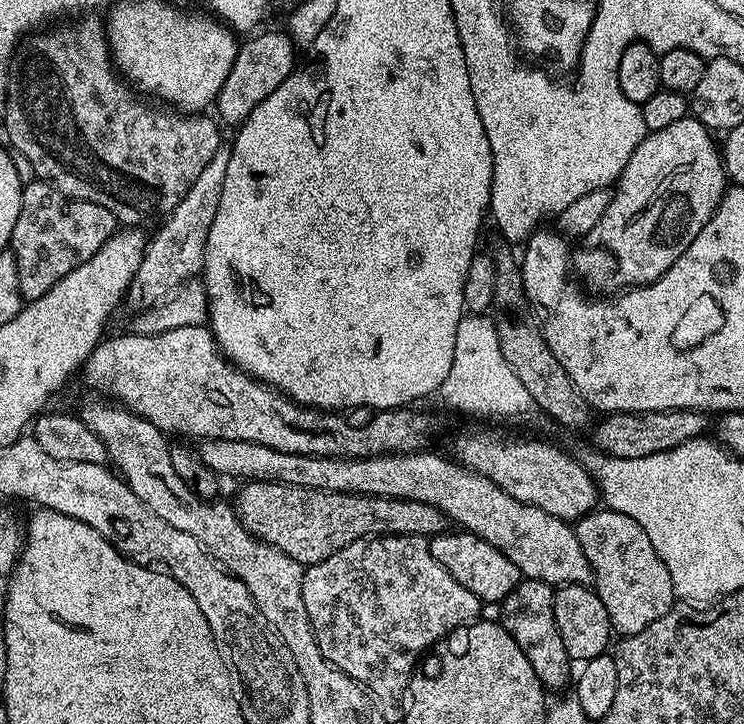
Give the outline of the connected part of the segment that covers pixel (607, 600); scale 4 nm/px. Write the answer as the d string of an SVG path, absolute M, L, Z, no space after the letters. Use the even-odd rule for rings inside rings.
M604 506L575 521L574 527L578 542L582 542L582 554L586 554L592 567L594 591L602 598L612 627L621 637L646 630L650 622L658 622L672 609L676 592L670 582L670 570L666 570L650 538L646 538L646 530L634 518Z

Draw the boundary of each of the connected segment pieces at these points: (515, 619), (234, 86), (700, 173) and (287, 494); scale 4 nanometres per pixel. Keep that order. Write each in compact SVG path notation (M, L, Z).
M521 579L520 584L502 601L504 629L518 642L522 654L526 654L526 662L534 666L534 674L540 679L545 689L569 687L573 675L573 665L566 654L566 645L562 642L562 634L558 634L558 622L554 622L554 588L541 580Z
M280 30L280 32L268 32L265 34L265 36L255 36L256 35L253 35L251 38L248 38L253 38L253 40L248 40L245 42L245 44L243 41L243 43L241 43L239 47L237 47L234 64L230 66L230 72L226 74L226 80L222 82L222 88L218 90L218 94L216 95L216 99L214 101L214 109L216 108L217 113L215 112L215 115L219 117L219 119L223 121L225 125L227 125L226 123L232 124L231 126L239 126L243 124L244 119L246 119L248 115L250 115L250 113L252 113L252 111L254 110L254 106L258 106L258 102L262 102L262 98L267 98L270 94L274 94L274 90L278 90L278 86L282 86L282 82L284 81L284 79L286 79L286 77L291 74L293 68L295 68L298 63L298 57L296 57L296 52L298 52L297 45L293 44L292 38L288 35L287 31Z
M689 114L678 122L673 122L671 126L666 126L666 130L649 132L638 150L630 154L630 162L626 162L614 185L605 213L598 224L584 235L581 243L584 245L577 252L575 249L570 260L575 275L577 272L581 276L579 279L589 289L597 288L600 291L597 293L600 294L615 294L649 284L662 278L662 274L666 274L666 270L670 270L670 266L674 266L674 262L678 262L678 258L686 254L690 242L698 238L698 230L702 230L702 226L710 222L726 191L722 152L717 141L716 144L712 141L712 136L713 133L705 124Z
M254 480L243 485L244 488L234 499L236 517L246 526L254 538L282 550L282 554L290 554L302 565L317 564L330 554L350 546L350 542L367 540L369 536L423 536L431 538L445 531L446 517L434 506L426 506L426 502L413 500L389 500L387 496L357 496L354 492L323 492L322 490L306 490L302 486L282 486L271 484L265 480Z

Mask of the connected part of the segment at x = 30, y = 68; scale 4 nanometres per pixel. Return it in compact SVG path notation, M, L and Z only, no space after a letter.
M85 15L81 19L84 20L81 24L72 24L69 28L58 29L57 32L37 31L35 34L29 35L17 47L8 73L8 105L2 113L4 132L8 135L9 142L7 141L7 143L15 151L21 152L30 161L30 166L34 166L37 180L43 180L44 183L51 184L63 196L68 196L72 200L94 202L98 206L106 206L106 210L110 210L110 214L114 214L114 218L121 225L140 226L145 223L143 220L148 220L151 216L158 215L157 217L159 217L161 214L171 212L173 206L184 195L185 190L194 182L194 178L198 178L198 174L202 174L206 162L210 162L210 158L214 158L214 150L218 150L218 146L222 142L222 136L220 136L221 125L211 115L208 117L208 114L180 115L172 110L159 112L156 108L147 108L143 104L145 101L118 75L112 63L112 53L108 51L105 25L102 23L101 17L99 20L96 16L99 15Z

